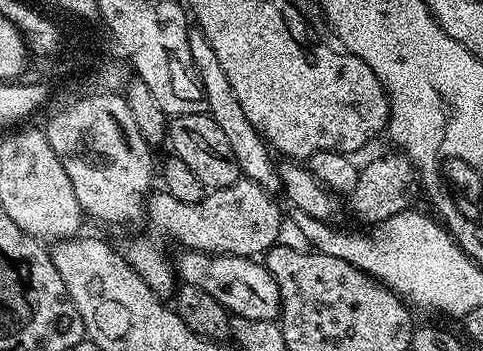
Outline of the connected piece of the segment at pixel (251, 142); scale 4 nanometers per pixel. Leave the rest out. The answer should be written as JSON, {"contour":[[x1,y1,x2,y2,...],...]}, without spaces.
{"contour":[[197,28,188,29,189,52,193,56,193,64,197,68,197,76,203,85,203,95,207,101,207,113,213,120,217,120,221,132,229,139,229,145,233,148,233,156,237,156,240,175,248,178,253,184,265,188,268,192,275,192,280,189,279,172,273,151,267,145,265,139,249,124,249,119,245,117,241,103,237,101,237,95,233,92,233,84,229,84,229,76,225,76,225,68,221,68,221,60,217,60,213,48,209,45,209,40]]}

